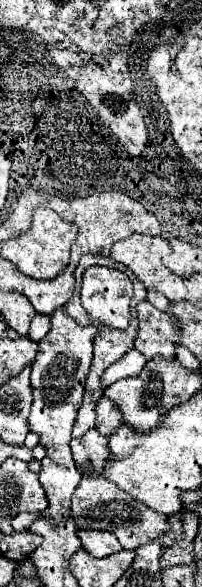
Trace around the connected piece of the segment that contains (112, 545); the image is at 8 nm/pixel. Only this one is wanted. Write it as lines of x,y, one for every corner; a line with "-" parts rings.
77,530
77,536
83,544
83,548
93,554
93,556
109,556
109,554
115,554
121,548
121,544
117,542
117,538
111,534
111,532
101,532
101,530

